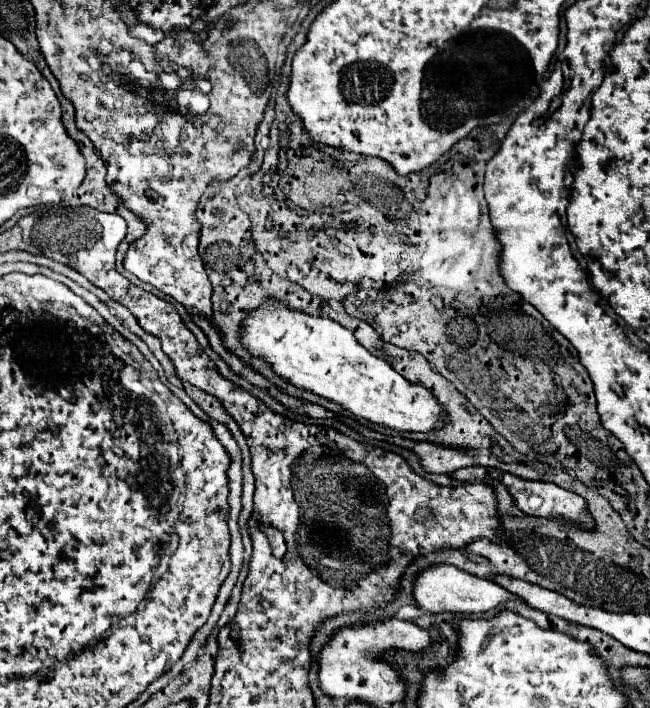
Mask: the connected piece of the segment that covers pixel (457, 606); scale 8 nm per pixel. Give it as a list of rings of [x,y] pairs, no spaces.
[[[433,565],[425,569],[423,573],[419,573],[413,595],[415,595],[417,605],[429,613],[445,613],[445,611],[447,613],[485,613],[507,601],[523,601],[519,595],[507,591],[495,581],[479,579],[475,575],[469,575],[449,565]]]

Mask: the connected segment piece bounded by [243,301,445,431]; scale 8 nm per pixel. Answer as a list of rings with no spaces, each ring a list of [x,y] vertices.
[[[267,301],[245,319],[243,345],[251,355],[267,359],[273,371],[293,385],[335,401],[353,415],[377,425],[397,431],[431,431],[445,421],[439,403],[425,387],[405,381],[387,361],[371,355],[357,343],[351,331],[331,319],[315,319]]]

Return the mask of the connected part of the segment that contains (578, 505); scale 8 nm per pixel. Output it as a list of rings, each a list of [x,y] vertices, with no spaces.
[[[467,467],[467,469],[459,469],[455,473],[451,473],[453,479],[459,479],[459,481],[471,481],[471,479],[485,479],[487,477],[493,477],[493,479],[499,479],[503,481],[507,487],[509,487],[509,493],[515,497],[517,501],[517,507],[529,515],[537,515],[537,517],[567,517],[567,519],[579,519],[583,527],[593,527],[593,519],[589,519],[589,513],[585,511],[585,501],[573,493],[573,491],[567,491],[555,483],[545,483],[545,481],[529,481],[529,479],[523,479],[523,477],[517,477],[517,475],[511,475],[507,471],[497,471],[495,467]]]

